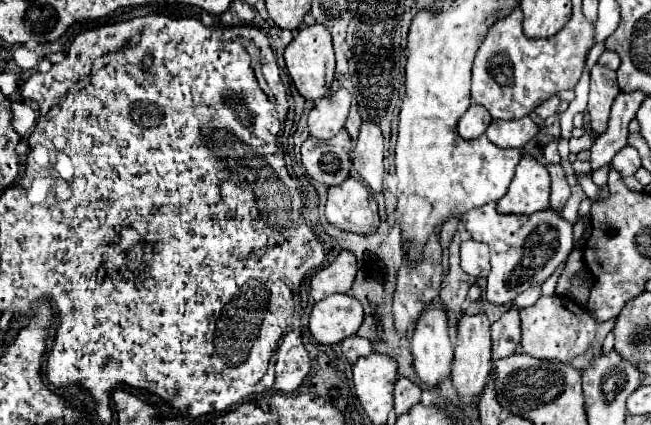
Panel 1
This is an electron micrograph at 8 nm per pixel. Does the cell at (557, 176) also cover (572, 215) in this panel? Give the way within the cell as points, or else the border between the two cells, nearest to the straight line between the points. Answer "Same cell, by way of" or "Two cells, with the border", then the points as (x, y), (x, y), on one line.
Two cells, with the border (561, 213), (564, 209), (564, 206), (567, 204), (569, 197), (571, 196), (572, 188)

